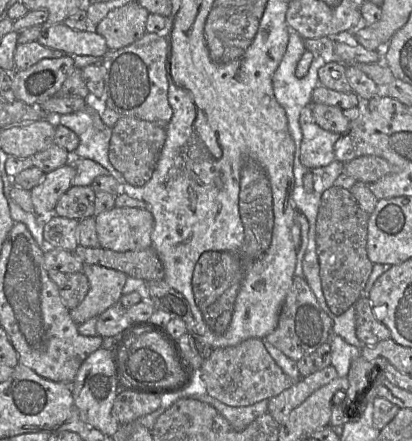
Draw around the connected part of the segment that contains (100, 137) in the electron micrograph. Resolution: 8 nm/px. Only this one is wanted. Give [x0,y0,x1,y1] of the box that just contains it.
[55,105,128,185]

